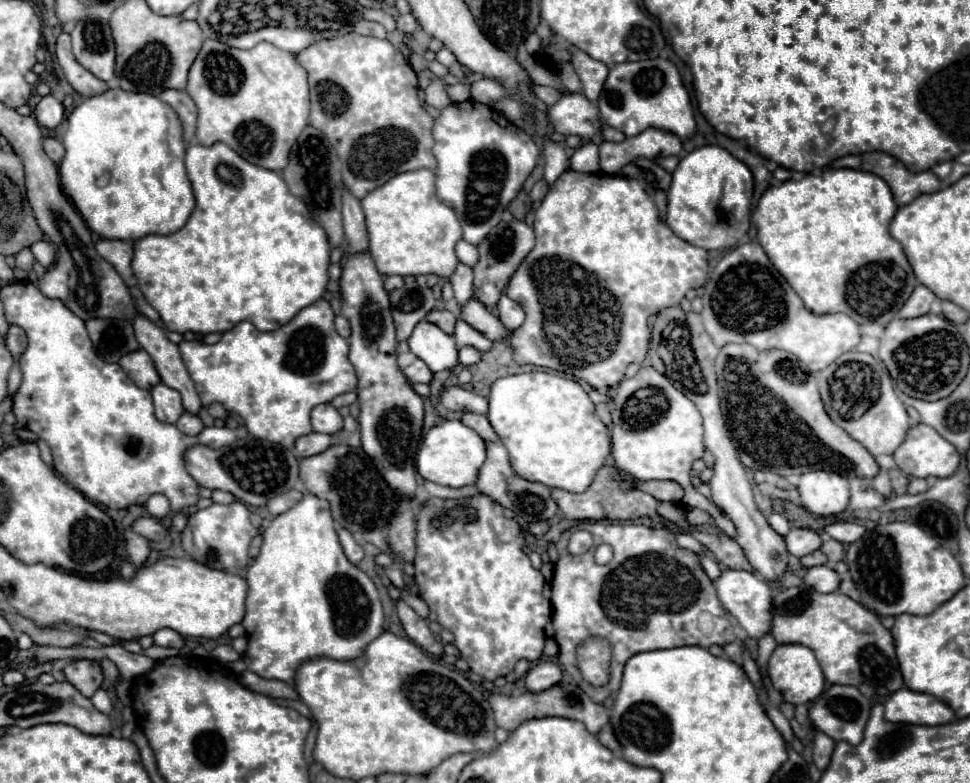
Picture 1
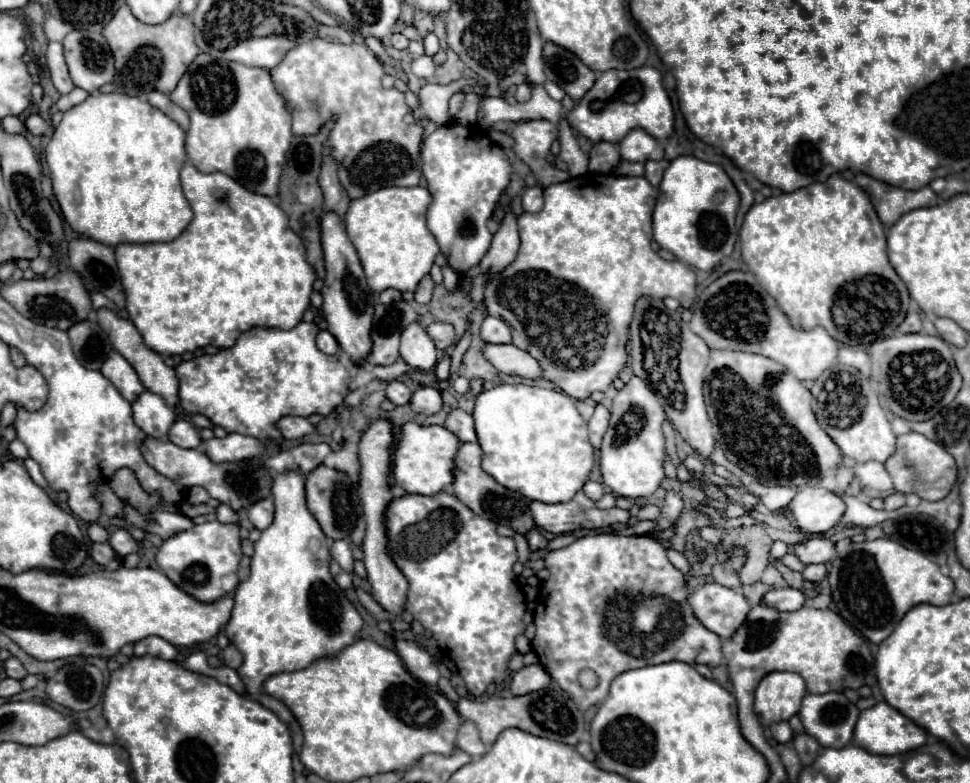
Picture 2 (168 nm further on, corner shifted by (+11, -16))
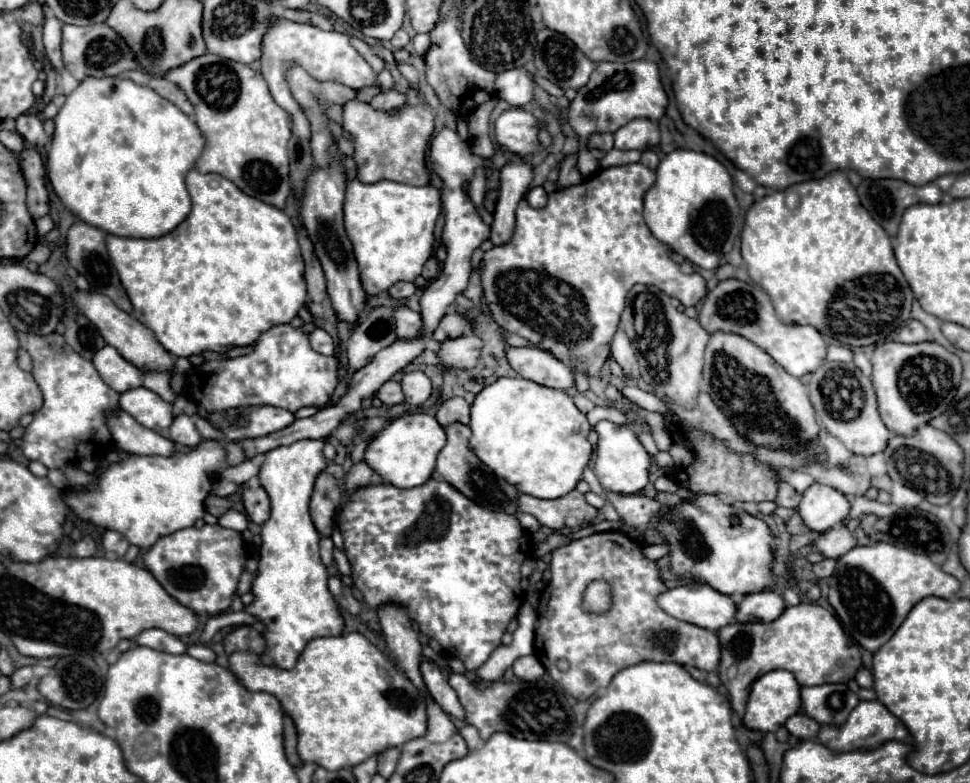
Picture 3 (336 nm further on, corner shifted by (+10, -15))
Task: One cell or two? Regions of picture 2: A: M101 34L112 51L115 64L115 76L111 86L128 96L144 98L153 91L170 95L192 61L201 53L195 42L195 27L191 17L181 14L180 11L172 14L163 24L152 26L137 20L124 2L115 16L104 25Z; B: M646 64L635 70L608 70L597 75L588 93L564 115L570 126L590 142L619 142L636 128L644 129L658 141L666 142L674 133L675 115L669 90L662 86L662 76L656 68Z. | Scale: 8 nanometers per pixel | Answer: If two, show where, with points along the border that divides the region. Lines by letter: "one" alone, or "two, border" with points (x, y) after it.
A: one
B: one

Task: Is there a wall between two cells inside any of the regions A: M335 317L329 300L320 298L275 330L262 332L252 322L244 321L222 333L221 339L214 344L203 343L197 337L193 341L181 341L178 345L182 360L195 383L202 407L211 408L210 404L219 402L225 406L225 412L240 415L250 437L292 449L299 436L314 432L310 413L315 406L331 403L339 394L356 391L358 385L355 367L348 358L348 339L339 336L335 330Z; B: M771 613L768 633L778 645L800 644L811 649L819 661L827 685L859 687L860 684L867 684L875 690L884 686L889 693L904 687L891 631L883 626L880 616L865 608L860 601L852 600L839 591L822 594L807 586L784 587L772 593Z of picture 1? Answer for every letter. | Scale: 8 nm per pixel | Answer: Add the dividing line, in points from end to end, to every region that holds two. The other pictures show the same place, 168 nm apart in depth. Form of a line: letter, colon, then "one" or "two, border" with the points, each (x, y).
A: one
B: one

